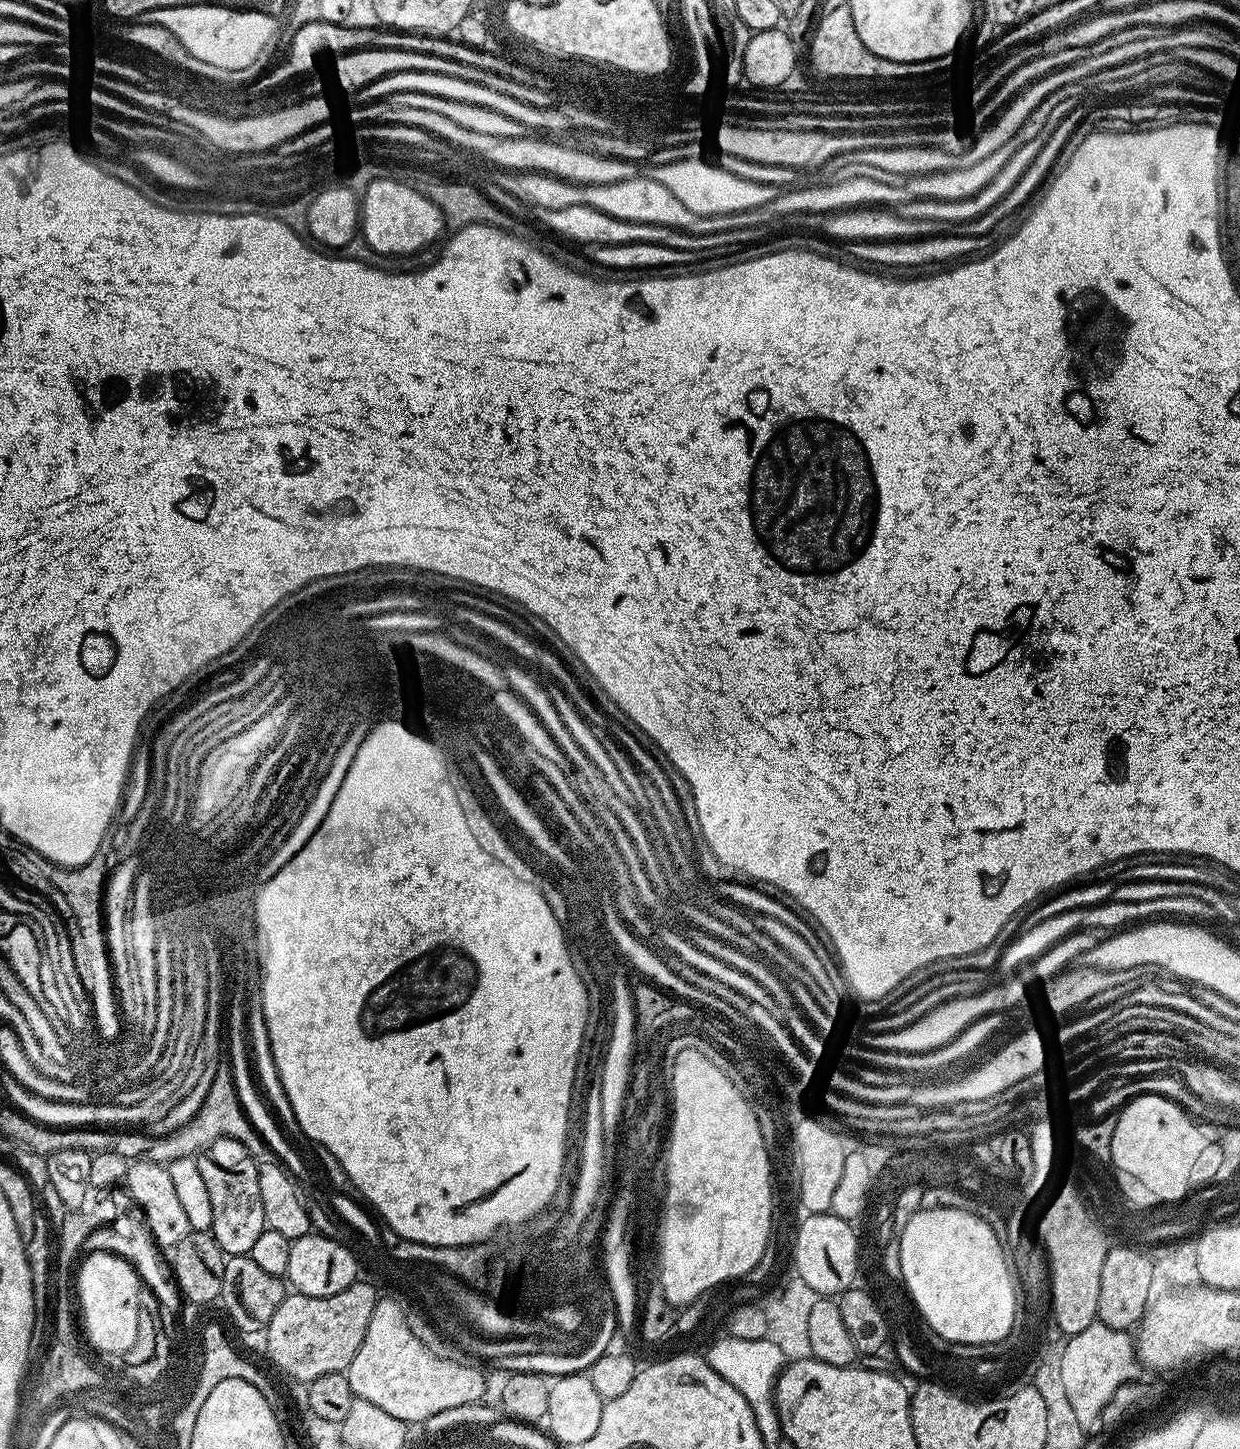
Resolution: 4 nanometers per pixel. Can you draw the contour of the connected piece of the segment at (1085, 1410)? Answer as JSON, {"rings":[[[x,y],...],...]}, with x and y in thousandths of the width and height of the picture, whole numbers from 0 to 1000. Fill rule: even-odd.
{"rings":[[[885,912],[860,923],[860,927],[858,933],[854,934],[857,957],[871,985],[880,987],[887,977],[894,974],[901,960],[908,954],[920,952],[921,942],[916,935],[915,922],[912,919],[898,918],[898,915]]]}

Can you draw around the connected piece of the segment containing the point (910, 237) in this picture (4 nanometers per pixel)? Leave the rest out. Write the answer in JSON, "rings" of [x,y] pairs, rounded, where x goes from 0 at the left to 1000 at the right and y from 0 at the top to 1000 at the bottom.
{"rings":[[[863,75],[862,77],[852,84],[852,89],[849,90],[848,88],[848,90],[845,91],[844,101],[840,101],[837,109],[834,109],[834,112],[831,112],[827,120],[824,120],[824,123],[821,123],[821,126],[818,128],[818,131],[815,131],[815,134],[811,134],[811,137],[808,137],[808,139],[804,139],[802,142],[798,142],[798,145],[795,145],[795,148],[792,148],[789,150],[780,152],[775,155],[773,153],[753,153],[752,152],[731,152],[731,150],[723,149],[719,152],[719,155],[723,155],[723,160],[732,160],[729,165],[732,167],[739,167],[743,164],[751,163],[795,163],[802,161],[803,157],[808,153],[808,150],[811,150],[815,148],[823,146],[823,144],[827,143],[825,141],[827,140],[832,135],[835,136],[836,133],[840,132],[840,128],[846,124],[849,117],[852,116],[852,110],[856,104],[856,101],[860,98],[860,95],[863,95],[863,92],[866,92],[868,88],[869,88],[875,81],[876,77],[873,77],[873,75]]]}

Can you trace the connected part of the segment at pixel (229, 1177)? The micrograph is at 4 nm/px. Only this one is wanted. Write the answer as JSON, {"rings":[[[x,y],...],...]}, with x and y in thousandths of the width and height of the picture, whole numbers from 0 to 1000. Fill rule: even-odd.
{"rings":[[[173,787],[168,792],[157,798],[163,814],[166,815],[166,822],[169,823],[169,835],[173,835],[169,852],[176,857],[181,867],[199,867],[202,865],[208,852],[215,847],[211,838],[211,824],[208,824],[208,803],[203,797],[190,787]]]}

